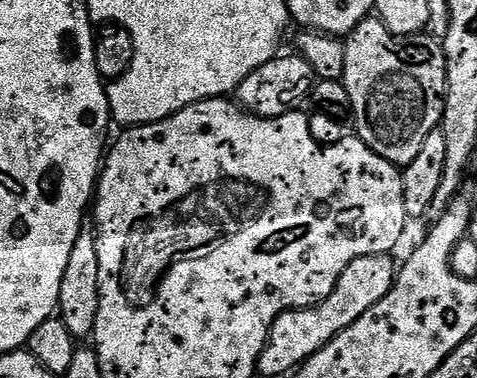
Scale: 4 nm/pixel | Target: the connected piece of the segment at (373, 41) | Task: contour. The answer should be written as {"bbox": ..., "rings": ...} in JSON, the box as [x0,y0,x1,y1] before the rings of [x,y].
{"bbox":[343,18,445,164],"rings":[[[379,18],[355,26],[343,43],[343,83],[351,94],[351,120],[357,123],[357,139],[392,164],[415,162],[427,134],[439,127],[445,109],[444,43],[428,34],[396,36]]]}

